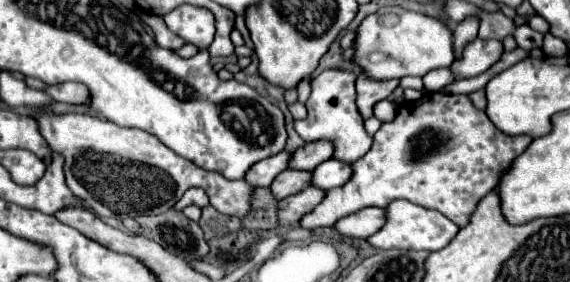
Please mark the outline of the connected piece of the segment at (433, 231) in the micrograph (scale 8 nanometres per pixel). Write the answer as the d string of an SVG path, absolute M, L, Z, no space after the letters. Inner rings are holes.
M392 201L386 209L386 223L378 233L368 237L368 243L376 249L414 249L414 251L438 251L450 243L458 233L458 227L432 209L412 205L410 201Z

